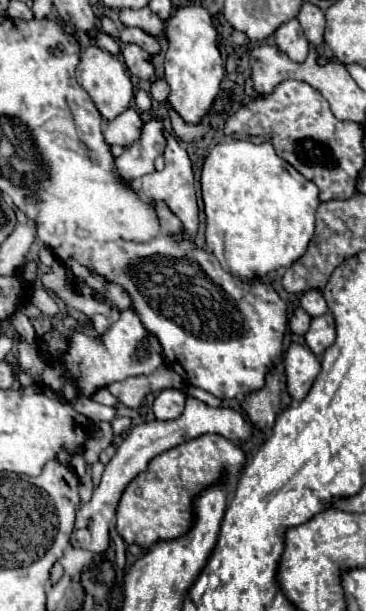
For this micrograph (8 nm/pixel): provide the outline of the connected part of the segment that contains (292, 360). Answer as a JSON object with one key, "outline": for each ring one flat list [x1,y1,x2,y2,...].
{"outline":[[293,343,287,349,283,363,285,363,287,391,295,401,301,401,309,393,317,373,321,371,321,363,305,345,297,343]]}

